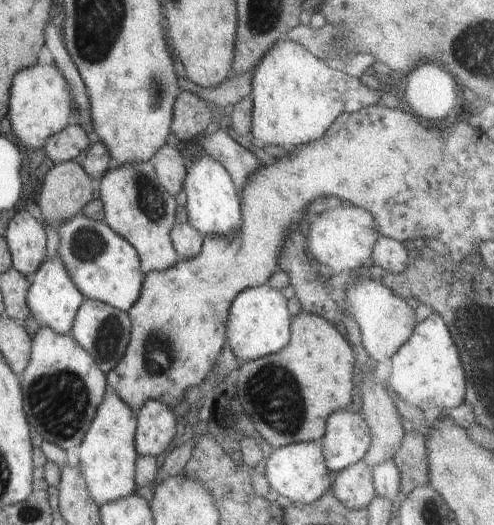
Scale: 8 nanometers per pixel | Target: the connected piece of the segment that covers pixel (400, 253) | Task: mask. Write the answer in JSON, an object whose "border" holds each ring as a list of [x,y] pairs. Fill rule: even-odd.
{"border":[[[379,235],[372,247],[372,260],[386,272],[403,273],[408,263],[408,252],[401,242]]]}

